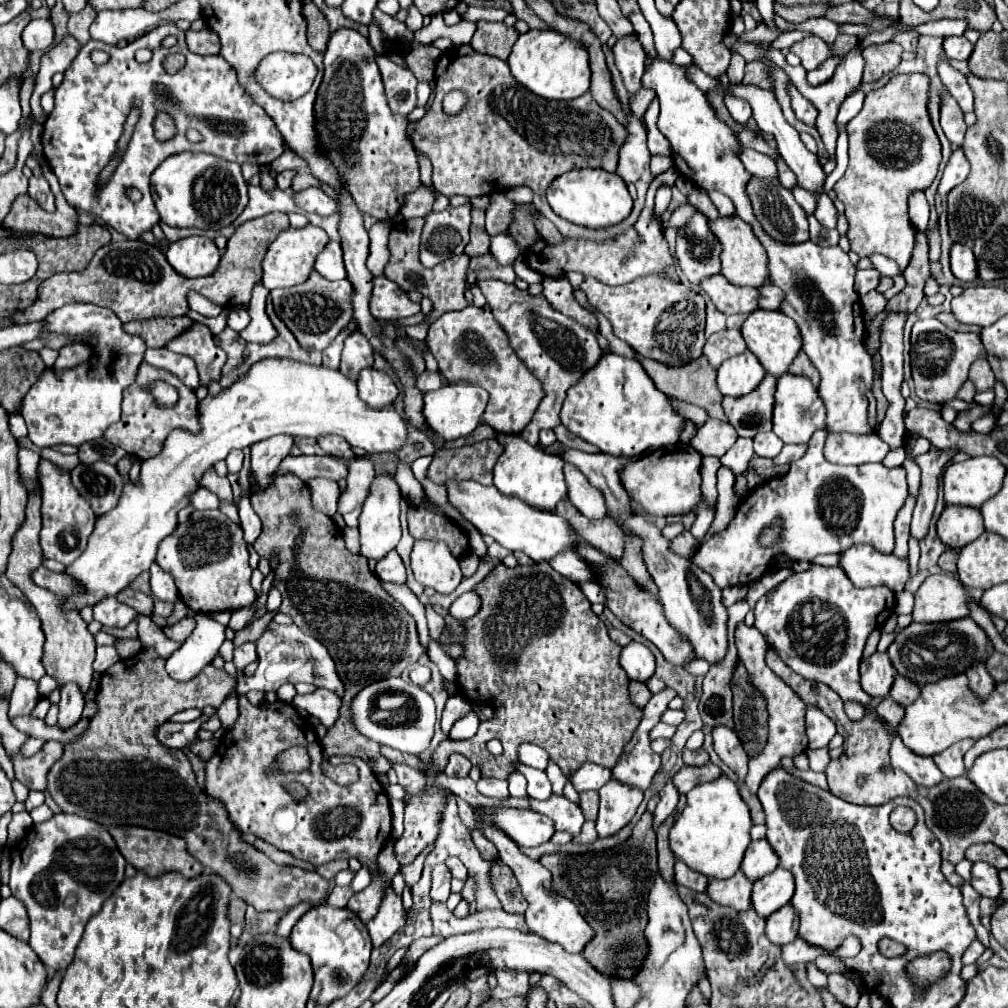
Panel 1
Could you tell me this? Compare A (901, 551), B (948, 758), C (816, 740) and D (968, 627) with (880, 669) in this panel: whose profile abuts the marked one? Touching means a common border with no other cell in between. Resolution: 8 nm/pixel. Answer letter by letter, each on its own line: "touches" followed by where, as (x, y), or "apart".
A: apart
B: apart
C: apart
D: touches (891, 662)

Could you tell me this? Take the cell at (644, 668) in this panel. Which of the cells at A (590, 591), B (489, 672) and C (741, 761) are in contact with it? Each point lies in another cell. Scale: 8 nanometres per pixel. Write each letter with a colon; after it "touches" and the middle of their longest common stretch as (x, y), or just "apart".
A: apart
B: touches (621, 665)
C: apart

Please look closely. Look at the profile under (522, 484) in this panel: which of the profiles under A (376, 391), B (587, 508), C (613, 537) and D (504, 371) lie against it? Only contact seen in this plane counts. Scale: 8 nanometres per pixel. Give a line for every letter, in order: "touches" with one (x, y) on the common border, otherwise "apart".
A: apart
B: touches (565, 479)
C: touches (559, 502)
D: touches (509, 433)

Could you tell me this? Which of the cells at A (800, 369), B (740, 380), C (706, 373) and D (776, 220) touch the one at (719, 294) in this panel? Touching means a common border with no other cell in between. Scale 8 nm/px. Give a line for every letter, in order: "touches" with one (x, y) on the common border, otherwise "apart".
A: apart
B: apart
C: apart
D: apart

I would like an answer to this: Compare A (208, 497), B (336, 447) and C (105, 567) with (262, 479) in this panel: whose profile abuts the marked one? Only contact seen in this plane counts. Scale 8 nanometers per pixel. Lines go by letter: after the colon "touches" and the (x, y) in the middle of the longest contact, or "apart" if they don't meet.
A: apart
B: apart
C: touches (271, 436)

